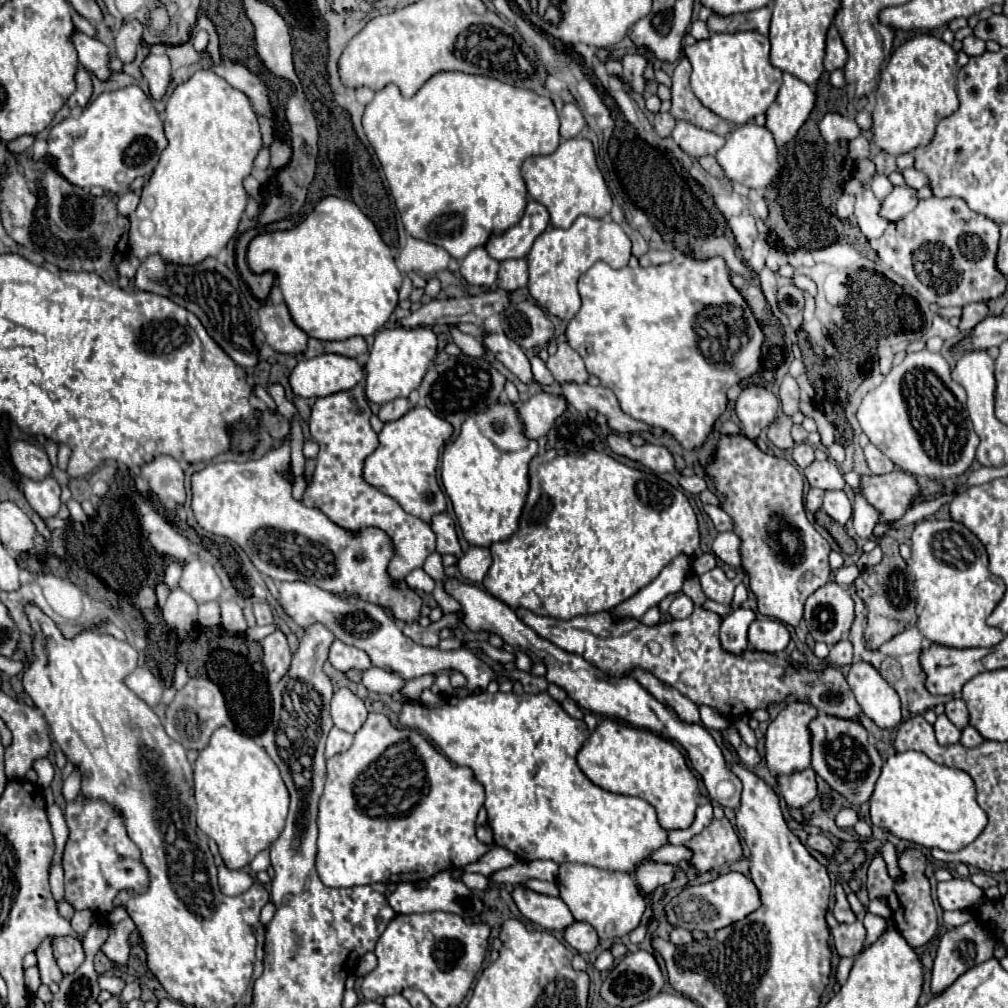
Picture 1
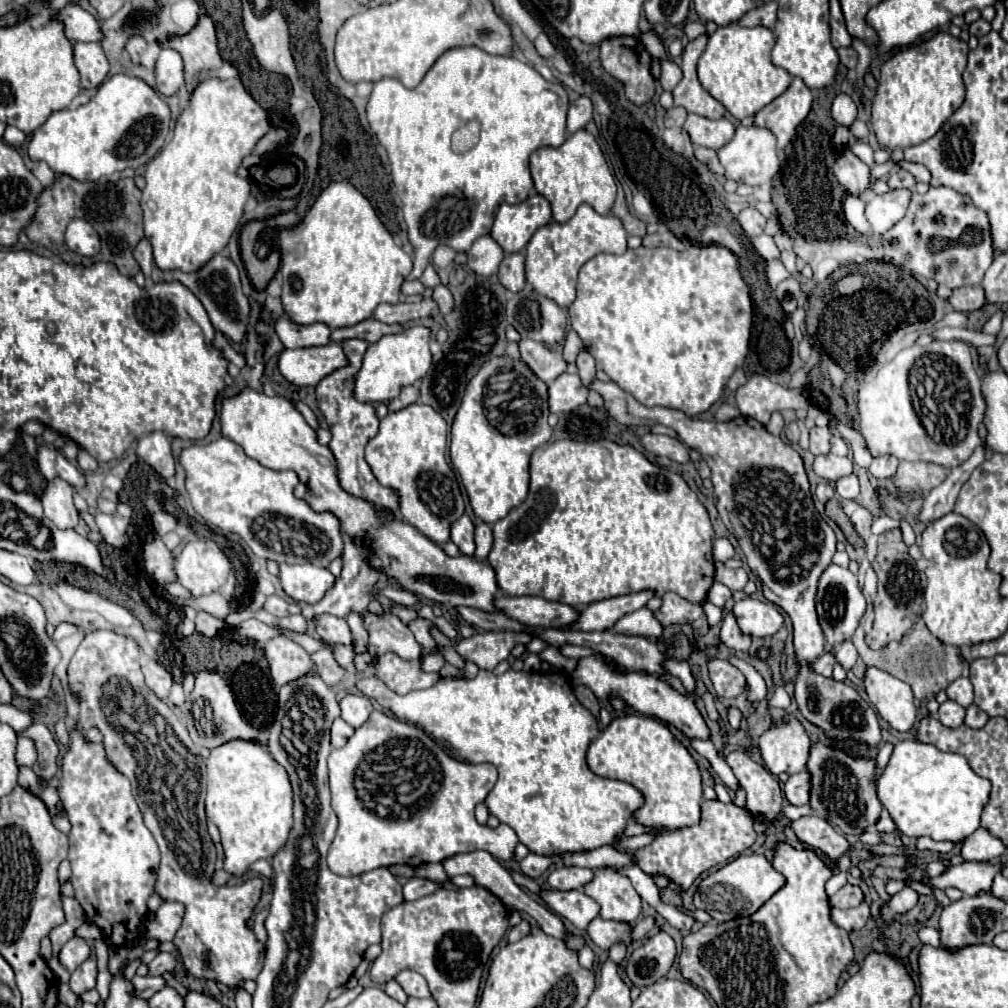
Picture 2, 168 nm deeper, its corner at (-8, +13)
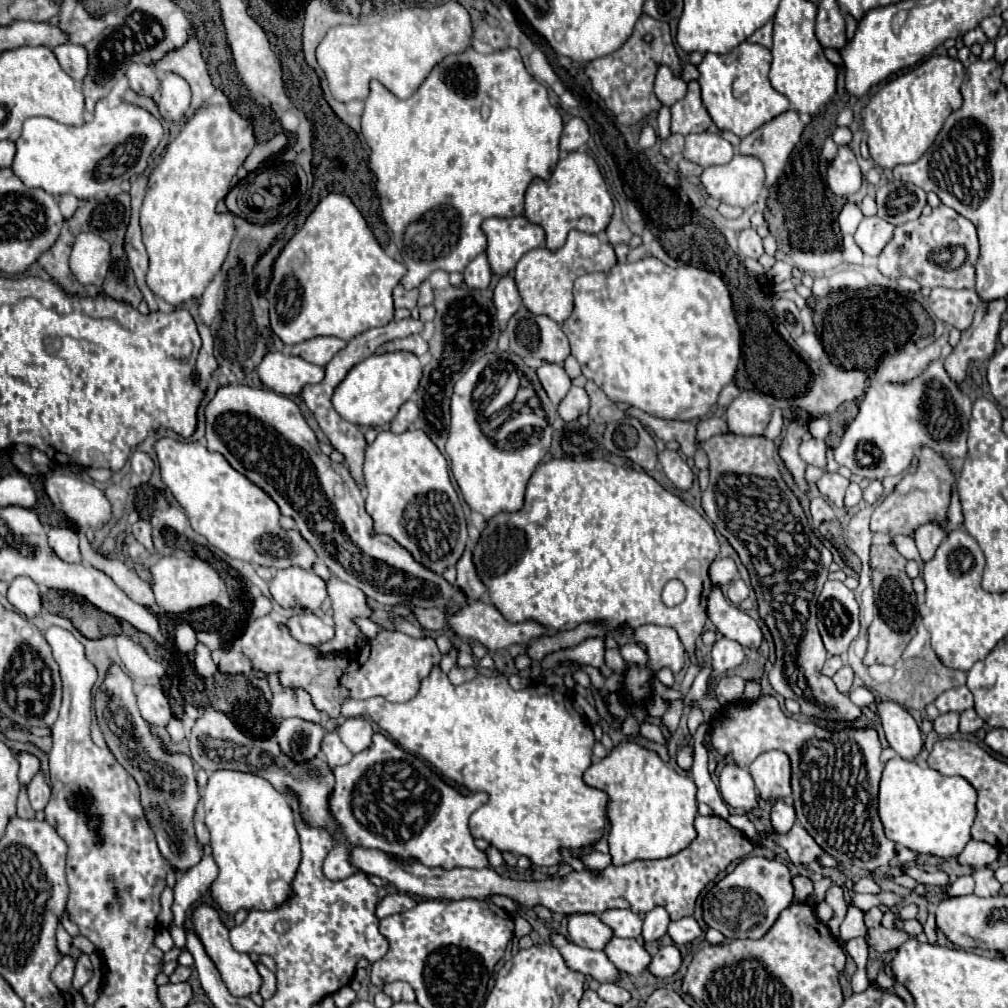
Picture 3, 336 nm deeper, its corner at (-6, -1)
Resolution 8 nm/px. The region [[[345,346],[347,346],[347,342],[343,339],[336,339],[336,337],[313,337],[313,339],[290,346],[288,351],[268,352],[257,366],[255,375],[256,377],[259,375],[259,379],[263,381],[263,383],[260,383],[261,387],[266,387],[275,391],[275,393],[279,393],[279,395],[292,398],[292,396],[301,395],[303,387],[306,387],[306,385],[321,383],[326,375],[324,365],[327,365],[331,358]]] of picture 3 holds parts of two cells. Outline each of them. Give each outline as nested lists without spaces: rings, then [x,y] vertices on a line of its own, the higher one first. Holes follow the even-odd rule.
[[[331,336],[313,337],[307,341],[296,343],[288,348],[289,354],[306,359],[307,362],[324,366],[331,361],[331,358],[338,351],[347,346],[343,339],[336,339]]]
[[[270,351],[257,366],[256,377],[263,381],[261,387],[266,387],[292,398],[301,395],[303,387],[321,383],[325,378],[325,366],[315,365],[306,359],[289,354],[289,351]]]

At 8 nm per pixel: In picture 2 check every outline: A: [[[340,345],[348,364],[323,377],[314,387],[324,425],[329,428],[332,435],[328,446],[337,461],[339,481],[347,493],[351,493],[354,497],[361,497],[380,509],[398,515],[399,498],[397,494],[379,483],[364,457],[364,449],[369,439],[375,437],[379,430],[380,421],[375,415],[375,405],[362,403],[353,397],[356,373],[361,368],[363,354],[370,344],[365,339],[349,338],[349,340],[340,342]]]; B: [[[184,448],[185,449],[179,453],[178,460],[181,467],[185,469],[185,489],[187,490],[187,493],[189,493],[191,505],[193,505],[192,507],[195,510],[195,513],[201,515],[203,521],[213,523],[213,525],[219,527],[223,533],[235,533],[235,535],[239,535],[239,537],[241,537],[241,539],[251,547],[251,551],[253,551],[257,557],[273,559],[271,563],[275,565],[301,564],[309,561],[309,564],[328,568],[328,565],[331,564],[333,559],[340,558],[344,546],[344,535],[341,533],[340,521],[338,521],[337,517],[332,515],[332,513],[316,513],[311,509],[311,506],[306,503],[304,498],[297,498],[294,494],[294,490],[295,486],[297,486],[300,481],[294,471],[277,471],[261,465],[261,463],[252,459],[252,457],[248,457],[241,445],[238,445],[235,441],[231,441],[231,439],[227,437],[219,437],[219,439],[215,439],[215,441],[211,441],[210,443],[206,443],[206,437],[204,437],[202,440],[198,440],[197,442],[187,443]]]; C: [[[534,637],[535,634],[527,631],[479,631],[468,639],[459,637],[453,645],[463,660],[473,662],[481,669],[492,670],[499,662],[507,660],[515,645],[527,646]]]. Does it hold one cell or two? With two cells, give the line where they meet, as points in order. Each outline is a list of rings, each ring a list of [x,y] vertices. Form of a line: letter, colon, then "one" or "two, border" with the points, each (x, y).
A: one
B: one
C: one

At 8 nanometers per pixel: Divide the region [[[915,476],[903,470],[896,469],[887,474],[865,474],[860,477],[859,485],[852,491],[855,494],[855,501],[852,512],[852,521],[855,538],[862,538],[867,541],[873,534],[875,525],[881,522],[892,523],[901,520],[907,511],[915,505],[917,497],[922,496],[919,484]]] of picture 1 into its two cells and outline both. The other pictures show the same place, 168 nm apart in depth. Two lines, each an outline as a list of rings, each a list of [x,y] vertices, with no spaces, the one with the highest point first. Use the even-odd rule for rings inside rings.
[[[896,469],[887,474],[876,475],[872,473],[861,476],[859,485],[852,491],[856,495],[862,496],[870,506],[873,506],[879,512],[881,522],[892,523],[901,520],[907,514],[907,511],[915,505],[916,498],[922,496],[917,483],[915,476]]]
[[[855,494],[854,497],[855,501],[852,506],[854,536],[855,538],[862,538],[867,541],[871,538],[875,525],[880,521],[879,512],[873,506],[870,506],[862,496]]]

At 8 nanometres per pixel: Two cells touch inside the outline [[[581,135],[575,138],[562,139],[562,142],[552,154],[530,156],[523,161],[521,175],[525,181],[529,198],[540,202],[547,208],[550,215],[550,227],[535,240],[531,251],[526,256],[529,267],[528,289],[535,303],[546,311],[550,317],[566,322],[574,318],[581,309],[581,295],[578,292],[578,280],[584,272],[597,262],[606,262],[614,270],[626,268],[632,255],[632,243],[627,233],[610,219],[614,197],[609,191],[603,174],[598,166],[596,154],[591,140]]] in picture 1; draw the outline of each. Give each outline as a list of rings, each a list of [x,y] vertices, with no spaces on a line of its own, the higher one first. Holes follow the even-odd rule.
[[[581,135],[575,138],[562,139],[552,154],[530,156],[523,161],[521,175],[525,181],[529,198],[540,202],[547,208],[550,225],[557,228],[570,228],[577,217],[584,215],[590,218],[606,218],[612,209],[614,197],[609,191],[603,174],[598,166],[591,140]]]
[[[581,215],[570,228],[547,227],[535,240],[526,256],[529,267],[528,289],[535,303],[550,317],[566,322],[581,309],[578,280],[597,262],[606,262],[614,270],[626,268],[632,255],[632,243],[627,233],[610,217],[590,218]]]

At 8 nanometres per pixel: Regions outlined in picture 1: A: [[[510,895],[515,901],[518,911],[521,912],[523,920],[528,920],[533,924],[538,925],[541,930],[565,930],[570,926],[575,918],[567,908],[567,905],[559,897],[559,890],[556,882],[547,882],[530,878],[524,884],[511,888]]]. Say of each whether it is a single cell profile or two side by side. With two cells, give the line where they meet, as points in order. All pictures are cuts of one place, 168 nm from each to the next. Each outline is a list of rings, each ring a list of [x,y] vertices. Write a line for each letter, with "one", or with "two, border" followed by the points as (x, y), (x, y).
A: two, border (523, 884), (538, 893), (557, 897)

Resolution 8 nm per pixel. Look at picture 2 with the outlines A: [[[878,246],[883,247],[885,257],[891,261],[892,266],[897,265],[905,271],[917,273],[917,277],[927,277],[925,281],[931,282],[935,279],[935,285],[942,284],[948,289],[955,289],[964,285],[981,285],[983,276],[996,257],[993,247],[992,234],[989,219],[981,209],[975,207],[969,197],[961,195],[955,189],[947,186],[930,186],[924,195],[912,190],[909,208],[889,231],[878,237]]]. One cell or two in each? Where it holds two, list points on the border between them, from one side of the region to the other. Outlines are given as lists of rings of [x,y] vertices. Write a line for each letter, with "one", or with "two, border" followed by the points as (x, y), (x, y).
A: one

